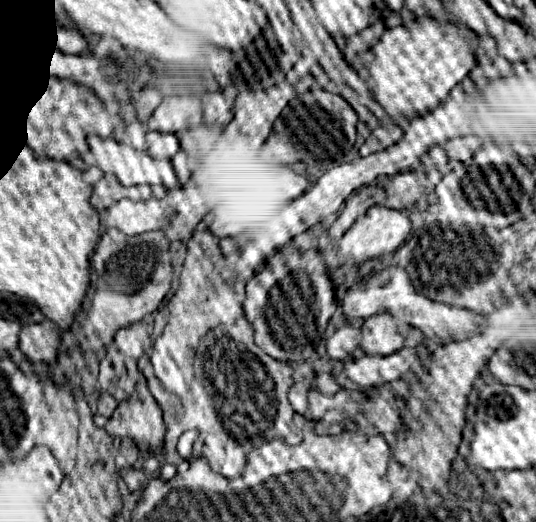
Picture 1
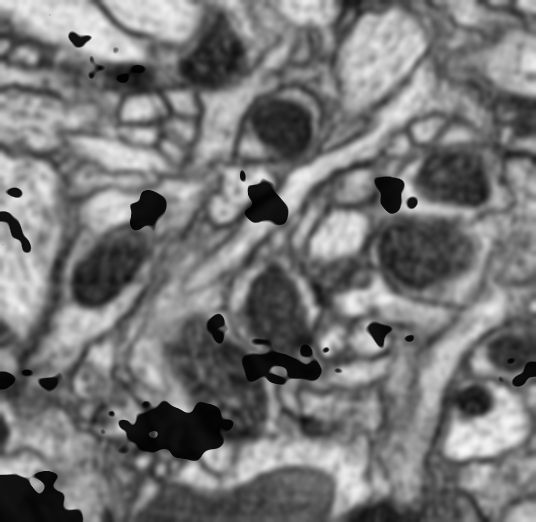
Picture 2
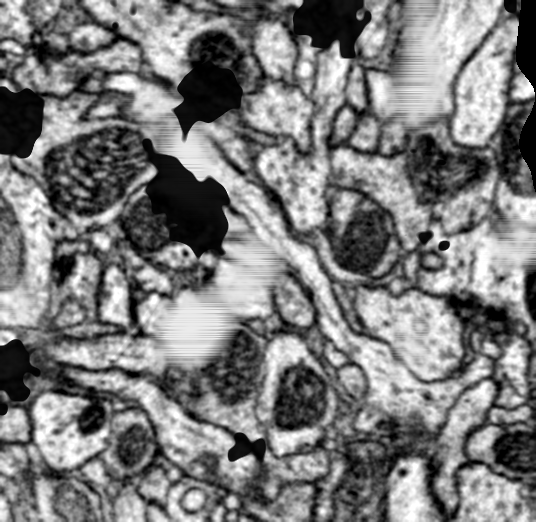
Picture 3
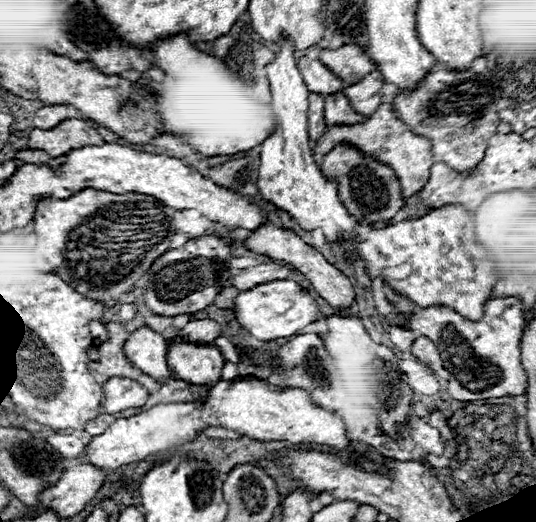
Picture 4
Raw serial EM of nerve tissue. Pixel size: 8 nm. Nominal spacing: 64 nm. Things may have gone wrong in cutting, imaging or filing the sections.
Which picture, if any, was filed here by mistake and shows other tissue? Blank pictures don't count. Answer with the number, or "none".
none

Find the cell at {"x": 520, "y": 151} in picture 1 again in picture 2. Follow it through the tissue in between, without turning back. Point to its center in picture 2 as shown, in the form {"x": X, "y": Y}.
{"x": 421, "y": 95}

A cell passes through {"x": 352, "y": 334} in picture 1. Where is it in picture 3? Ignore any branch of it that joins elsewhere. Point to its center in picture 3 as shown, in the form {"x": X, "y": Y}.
{"x": 149, "y": 279}

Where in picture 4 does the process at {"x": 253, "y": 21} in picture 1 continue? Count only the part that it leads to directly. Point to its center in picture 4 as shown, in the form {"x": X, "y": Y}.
{"x": 448, "y": 28}

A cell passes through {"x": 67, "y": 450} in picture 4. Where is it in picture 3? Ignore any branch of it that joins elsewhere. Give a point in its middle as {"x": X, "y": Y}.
{"x": 3, "y": 338}

